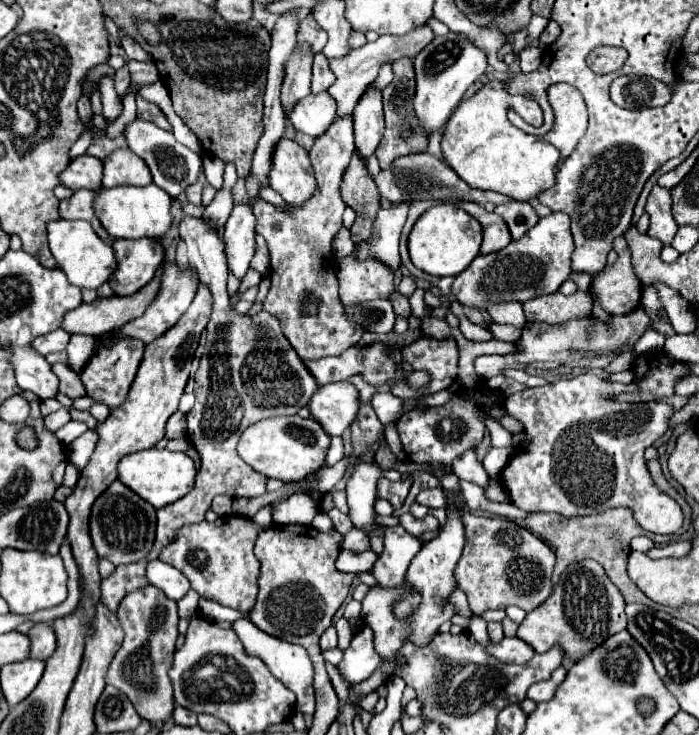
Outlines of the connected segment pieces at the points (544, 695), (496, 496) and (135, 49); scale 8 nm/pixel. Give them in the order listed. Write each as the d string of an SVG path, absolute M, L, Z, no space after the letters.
M565 667L555 669L547 681L539 681L539 683L531 685L531 687L529 687L529 691L527 691L527 697L529 697L529 699L533 699L533 701L537 701L537 703L551 699L551 697L555 695L557 687L561 685L561 681L565 679L565 673L567 673L567 669L565 669Z
M491 479L491 485L489 485L489 489L487 489L485 493L487 493L487 497L493 499L493 501L509 501L507 491L503 489L503 483L501 483L501 481L495 481L495 479Z
M119 33L119 37L121 37L121 45L123 45L123 49L125 49L125 53L127 53L127 57L129 57L129 59L139 61L139 63L149 63L149 61L151 61L149 53L147 53L147 51L143 51L143 49L133 41L133 39L125 37L123 33Z

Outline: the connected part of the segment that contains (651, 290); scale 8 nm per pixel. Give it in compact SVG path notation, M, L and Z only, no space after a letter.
M647 285L643 289L643 297L641 297L641 305L647 313L655 315L655 313L661 313L663 311L663 303L661 303L661 297L657 293L657 289L653 285Z

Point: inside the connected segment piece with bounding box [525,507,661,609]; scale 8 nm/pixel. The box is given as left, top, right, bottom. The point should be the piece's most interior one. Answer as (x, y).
(605, 537)

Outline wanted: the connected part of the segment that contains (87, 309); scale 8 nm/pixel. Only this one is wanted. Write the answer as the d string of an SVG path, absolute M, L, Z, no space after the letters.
M159 269L159 273L157 273L143 289L139 289L139 293L133 293L133 295L129 295L129 297L113 295L113 297L109 297L109 299L95 299L95 301L89 303L89 305L87 305L87 303L79 305L77 309L73 309L71 313L65 315L65 319L63 319L63 329L65 329L67 333L85 333L85 335L95 335L95 337L101 337L101 335L105 335L105 333L109 333L109 331L121 329L121 327L127 325L129 321L141 317L141 313L145 313L147 305L151 305L151 301L157 297L159 285L161 285L161 275L163 275L163 271Z

